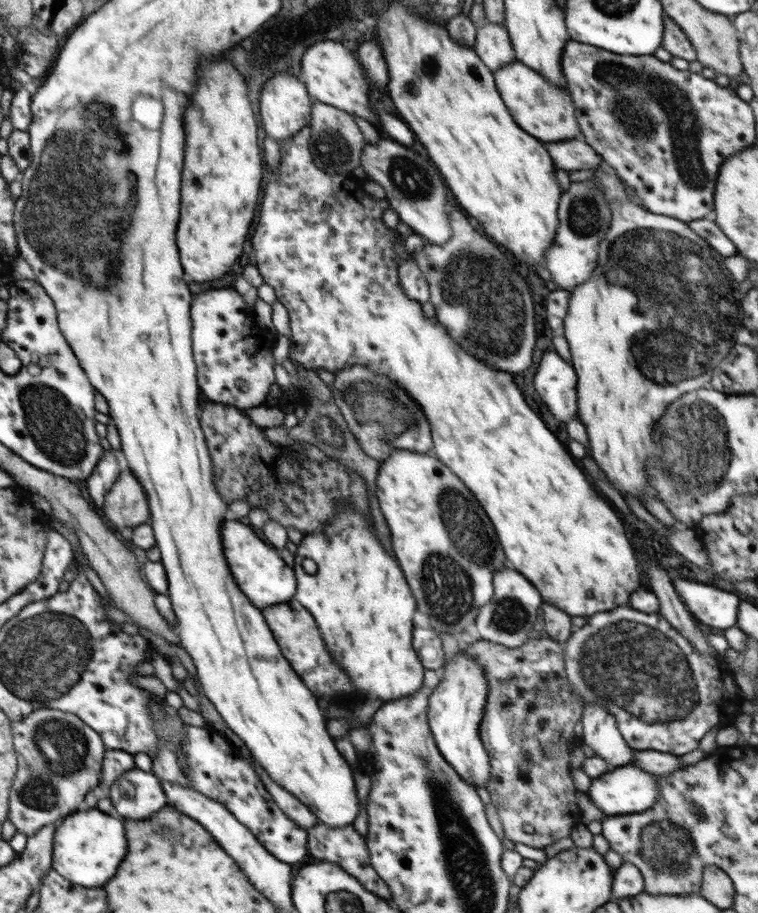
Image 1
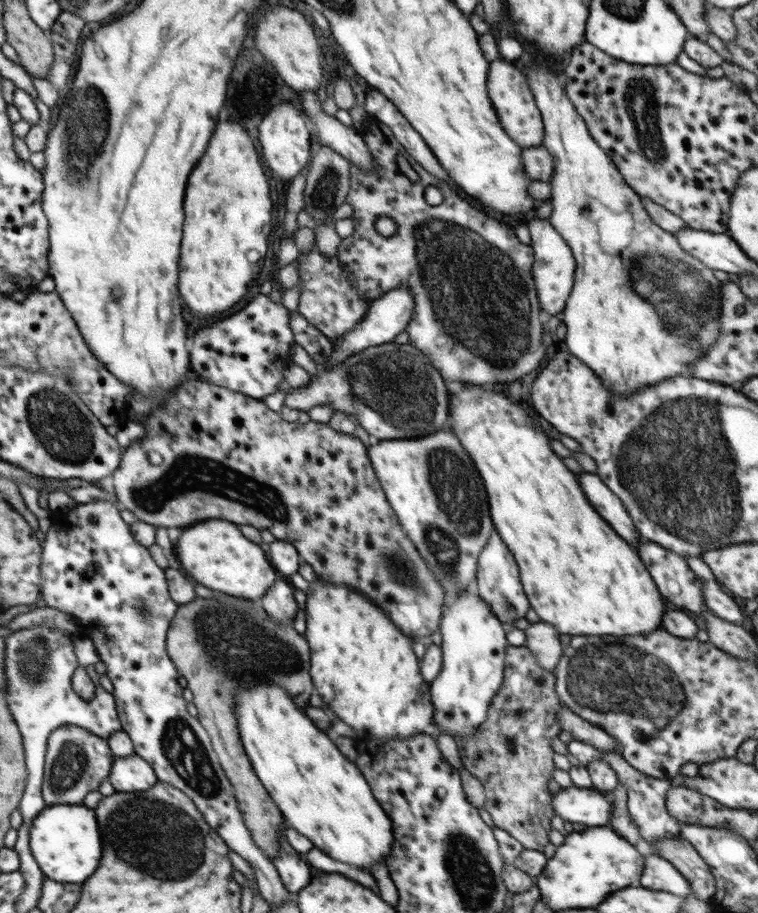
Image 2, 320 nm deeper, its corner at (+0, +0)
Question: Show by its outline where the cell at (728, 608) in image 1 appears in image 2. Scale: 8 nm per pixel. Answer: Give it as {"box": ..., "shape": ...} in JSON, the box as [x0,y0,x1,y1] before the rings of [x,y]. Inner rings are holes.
{"box":[638,539,710,616],"shape":[[[644,539],[640,541],[638,552],[640,552],[640,558],[642,558],[644,566],[652,574],[654,583],[662,597],[668,599],[680,610],[688,611],[688,613],[692,612],[702,616],[702,612],[710,612],[708,607],[706,607],[704,597],[702,597],[702,588],[704,588],[702,587],[702,581],[696,577],[690,566],[686,564],[687,560],[685,557],[667,548],[662,548],[662,546],[657,545],[655,542],[646,542]]]}

